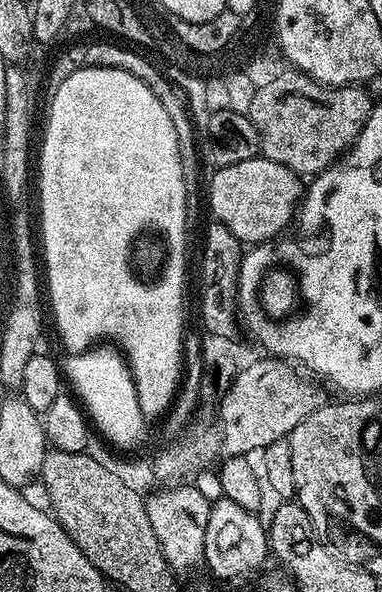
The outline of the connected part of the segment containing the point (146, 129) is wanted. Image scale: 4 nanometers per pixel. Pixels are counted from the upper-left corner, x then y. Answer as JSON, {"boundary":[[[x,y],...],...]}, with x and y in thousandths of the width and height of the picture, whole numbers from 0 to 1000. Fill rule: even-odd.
{"boundary":[[[217,115],[217,122],[194,122],[165,135],[136,154],[139,174],[128,179],[128,208],[113,220],[118,231],[118,275],[107,279],[107,294],[118,299],[118,410],[105,417],[118,429],[118,463],[128,468],[128,490],[123,488],[123,510],[136,520],[134,537],[149,542],[149,557],[160,563],[160,578],[173,584],[181,595],[223,593],[236,586],[251,586],[257,581],[293,581],[317,598],[325,600],[330,615],[338,618],[340,632],[348,637],[353,659],[361,662],[364,686],[372,689],[372,699],[385,709],[401,709],[435,698],[455,684],[463,660],[474,650],[479,637],[479,590],[474,591],[474,576],[484,571],[484,389],[490,377],[484,373],[484,313],[479,311],[479,277],[469,270],[469,236],[458,230],[458,209],[448,209],[448,196],[437,196],[437,182],[406,169],[406,155],[374,142],[343,122],[314,118],[312,115]]]}

